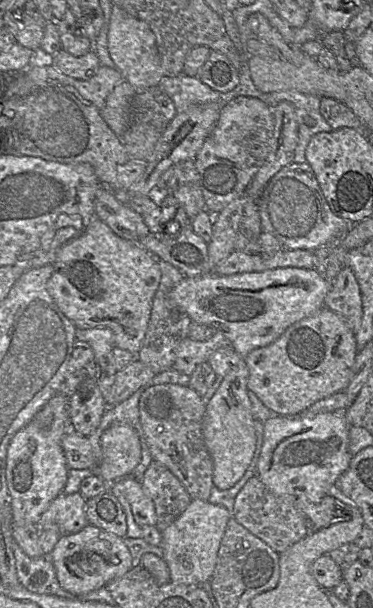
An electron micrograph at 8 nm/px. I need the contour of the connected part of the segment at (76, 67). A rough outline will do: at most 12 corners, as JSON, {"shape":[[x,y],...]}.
{"shape":[[64,50],[52,65],[69,77],[89,80],[101,63],[93,50],[75,57]]}

